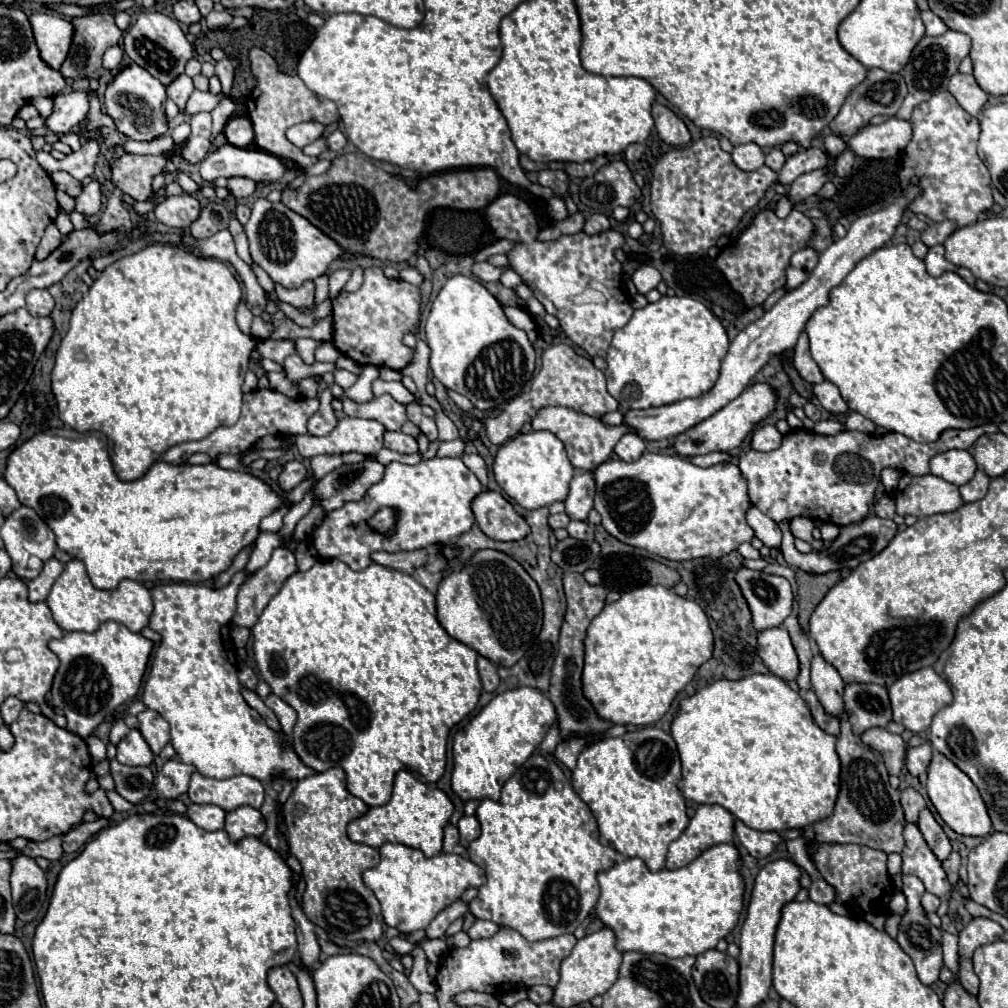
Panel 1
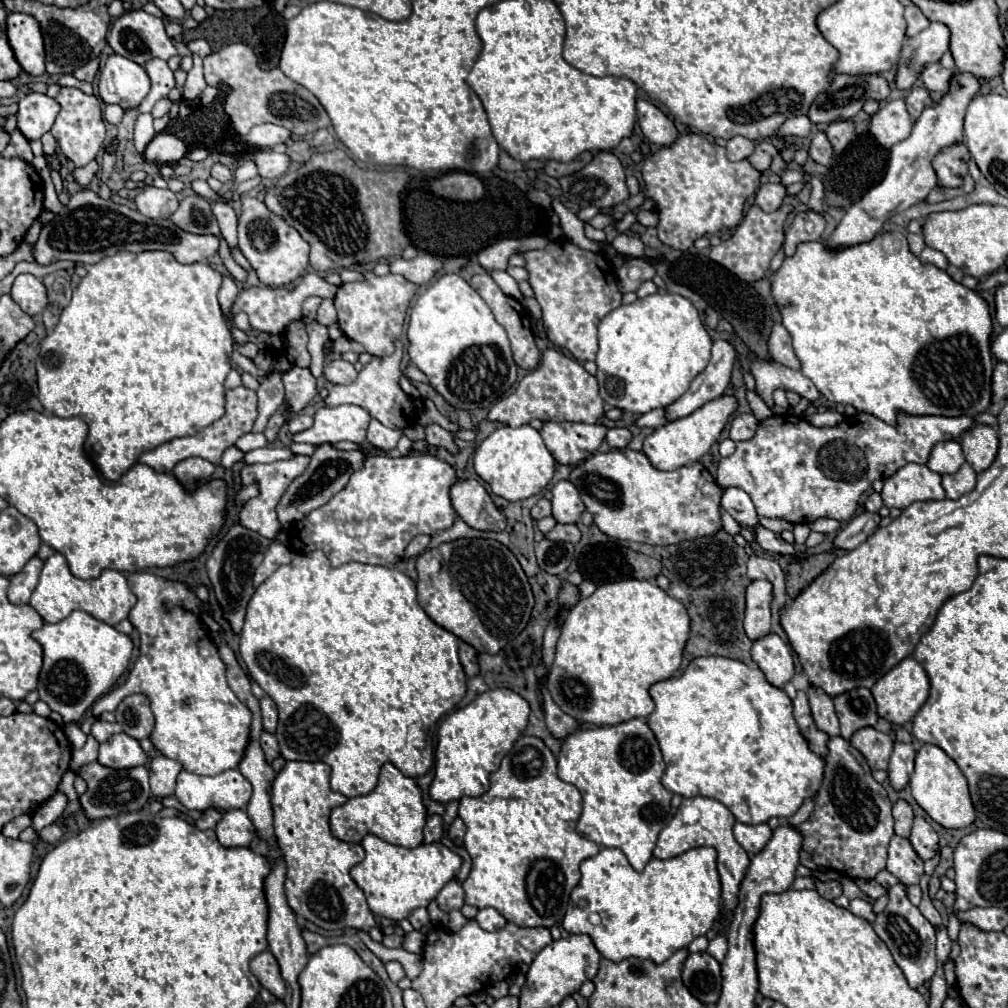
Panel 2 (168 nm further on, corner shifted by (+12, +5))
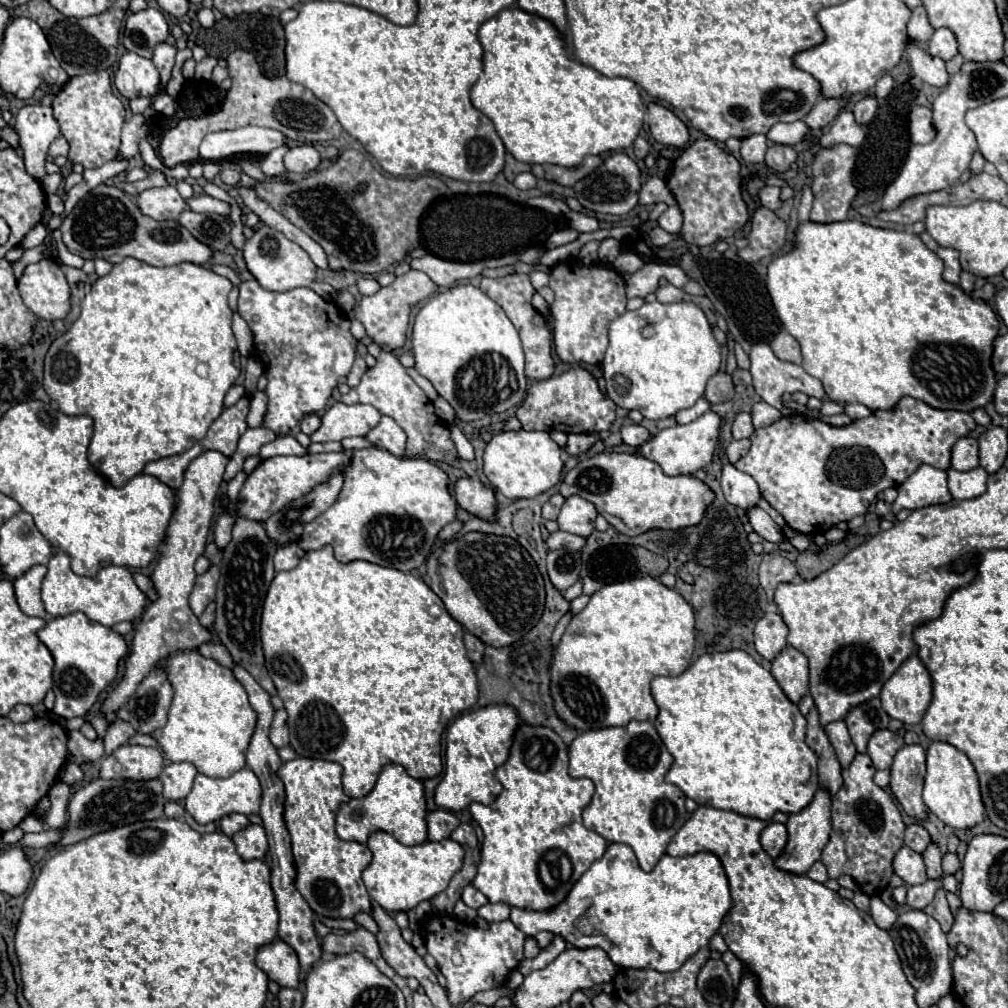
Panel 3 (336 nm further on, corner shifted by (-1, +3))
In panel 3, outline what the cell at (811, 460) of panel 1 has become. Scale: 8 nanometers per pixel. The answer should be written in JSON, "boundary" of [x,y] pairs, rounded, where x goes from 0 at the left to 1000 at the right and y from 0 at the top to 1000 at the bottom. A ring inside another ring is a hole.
{"boundary":[[[894,394],[894,398],[886,406],[866,408],[862,414],[846,418],[840,424],[824,424],[814,416],[807,416],[801,412],[781,412],[763,424],[749,426],[745,434],[745,445],[729,459],[729,463],[751,477],[755,491],[777,511],[779,519],[787,527],[813,531],[828,523],[832,517],[844,517],[850,511],[858,511],[860,503],[874,487],[878,487],[880,483],[892,483],[914,461],[924,461],[939,467],[941,489],[945,491],[945,495],[967,495],[975,491],[981,473],[975,463],[957,469],[941,465],[943,443],[949,436],[957,434],[965,426],[967,418],[961,410],[926,406],[924,402],[918,402],[918,398],[910,398],[906,394]]]}

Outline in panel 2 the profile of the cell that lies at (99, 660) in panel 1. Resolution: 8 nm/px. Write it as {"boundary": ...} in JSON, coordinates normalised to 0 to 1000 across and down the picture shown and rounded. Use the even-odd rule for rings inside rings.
{"boundary":[[[71,606],[60,618],[44,618],[32,632],[44,644],[44,660],[40,666],[38,688],[44,697],[62,709],[62,721],[79,717],[95,693],[105,689],[125,666],[131,652],[131,634],[111,620],[87,610],[85,606]]]}

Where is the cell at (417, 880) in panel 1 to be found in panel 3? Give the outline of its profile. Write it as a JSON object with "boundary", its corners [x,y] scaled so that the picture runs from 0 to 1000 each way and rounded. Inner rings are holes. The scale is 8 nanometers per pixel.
{"boundary":[[[382,824],[368,826],[364,834],[366,844],[370,846],[368,858],[360,864],[360,876],[366,884],[366,890],[376,896],[382,904],[406,904],[418,894],[430,892],[438,886],[447,870],[459,860],[459,840],[449,834],[422,834],[418,838],[398,838]]]}

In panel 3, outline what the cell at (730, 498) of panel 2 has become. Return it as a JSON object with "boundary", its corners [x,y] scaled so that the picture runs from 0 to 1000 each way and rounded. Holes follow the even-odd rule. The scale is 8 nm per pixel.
{"boundary":[[[721,459],[717,463],[715,485],[717,485],[719,495],[725,501],[733,501],[735,505],[749,503],[753,499],[753,495],[755,495],[753,481],[749,479],[749,475],[745,471],[729,465],[725,459]]]}

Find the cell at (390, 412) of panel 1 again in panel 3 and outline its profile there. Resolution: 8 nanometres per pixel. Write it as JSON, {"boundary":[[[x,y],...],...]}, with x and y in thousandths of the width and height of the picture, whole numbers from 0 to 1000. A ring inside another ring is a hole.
{"boundary":[[[386,348],[376,350],[374,362],[364,366],[364,370],[358,374],[358,380],[350,384],[344,392],[338,392],[338,398],[344,402],[366,400],[372,406],[376,406],[378,412],[386,412],[388,416],[392,416],[394,422],[404,430],[404,445],[402,445],[404,453],[422,453],[428,455],[430,459],[449,459],[455,455],[447,430],[443,422],[432,412],[430,400],[418,388],[418,384],[404,372],[396,356]]]}

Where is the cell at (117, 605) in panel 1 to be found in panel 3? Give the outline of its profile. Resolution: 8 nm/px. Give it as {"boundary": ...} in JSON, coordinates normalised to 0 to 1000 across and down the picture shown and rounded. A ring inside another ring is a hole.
{"boundary":[[[55,549],[47,559],[47,570],[41,578],[43,584],[43,598],[45,606],[51,612],[63,612],[74,606],[84,608],[90,616],[96,616],[104,622],[112,622],[120,616],[134,616],[140,612],[144,604],[144,590],[134,580],[130,566],[126,563],[108,561],[102,563],[94,572],[80,572],[74,570],[68,563],[68,553],[64,549]]]}

